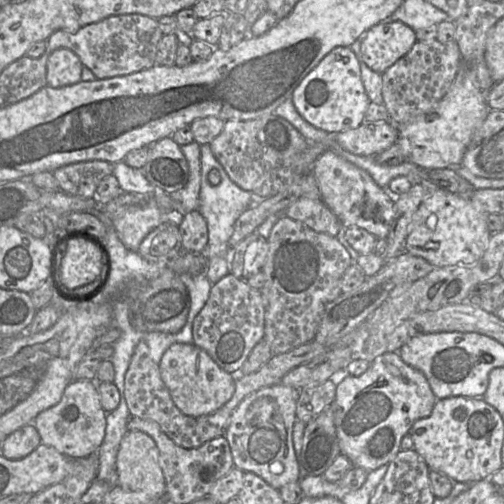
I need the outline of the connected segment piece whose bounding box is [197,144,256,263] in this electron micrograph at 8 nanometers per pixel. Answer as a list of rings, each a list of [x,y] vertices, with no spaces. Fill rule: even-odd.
[[[209,144],[201,145],[201,183],[199,193],[199,207],[198,211],[204,217],[208,229],[208,244],[203,253],[209,259],[213,256],[222,256],[231,263],[231,248],[229,239],[233,233],[234,225],[238,217],[253,205],[252,192],[246,191],[236,185],[227,175],[225,169],[218,162],[211,151]],[[216,169],[220,174],[220,183],[218,185],[211,185],[208,181],[208,173]]]

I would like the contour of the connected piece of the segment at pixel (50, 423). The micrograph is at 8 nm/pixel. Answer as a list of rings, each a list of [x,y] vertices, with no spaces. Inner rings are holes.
[[[73,380],[64,390],[61,400],[34,419],[41,443],[55,448],[71,459],[82,459],[97,452],[103,442],[106,414],[100,403],[94,380]]]

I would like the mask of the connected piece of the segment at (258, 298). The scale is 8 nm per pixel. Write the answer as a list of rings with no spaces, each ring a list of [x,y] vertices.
[[[229,273],[212,284],[209,297],[193,321],[193,344],[205,350],[226,372],[237,375],[253,347],[264,338],[265,308],[260,290]]]

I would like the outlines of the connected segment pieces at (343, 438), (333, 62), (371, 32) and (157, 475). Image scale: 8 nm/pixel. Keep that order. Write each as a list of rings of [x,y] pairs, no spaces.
[[[386,352],[377,356],[360,376],[344,373],[337,379],[336,395],[331,405],[341,453],[348,457],[354,467],[366,471],[387,465],[401,451],[401,441],[414,422],[430,416],[436,401],[425,375],[406,364],[398,352]]]
[[[336,47],[311,70],[292,93],[298,113],[310,124],[328,133],[358,128],[371,103],[361,78],[360,63],[351,47]]]
[[[378,23],[366,32],[361,43],[363,62],[371,70],[383,74],[405,56],[416,42],[416,31],[405,23]]]
[[[131,430],[123,436],[116,470],[118,485],[125,491],[165,498],[165,478],[159,463],[159,450],[148,434]]]

